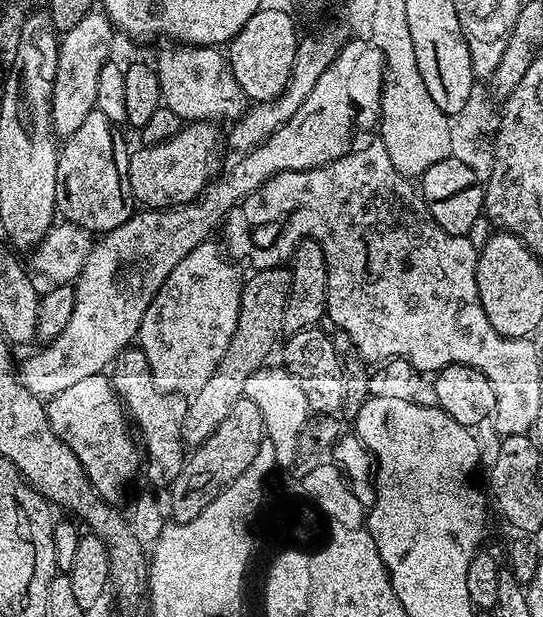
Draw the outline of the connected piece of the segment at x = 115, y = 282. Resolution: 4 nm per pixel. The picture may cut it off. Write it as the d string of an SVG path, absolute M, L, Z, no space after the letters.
M354 39L349 40L341 49L340 53L337 54L336 58L330 63L328 69L326 69L322 76L320 76L318 83L315 83L314 89L310 91L310 95L307 95L305 102L298 107L297 113L294 114L284 126L277 130L276 133L272 134L267 141L263 144L257 145L257 147L251 151L245 152L243 156L239 158L241 161L229 171L228 177L221 176L218 180L209 184L208 188L205 189L195 201L191 201L188 205L177 205L175 209L145 208L143 211L133 212L132 217L126 223L122 223L122 227L114 227L114 231L103 234L103 236L93 244L92 250L89 251L89 257L85 261L85 265L74 280L76 294L74 295L74 311L70 311L70 323L66 323L62 335L58 335L53 341L47 342L47 344L41 348L44 349L41 353L36 353L33 357L26 358L22 363L21 361L19 362L18 376L22 387L26 387L26 390L30 391L31 395L38 398L51 399L57 397L62 391L66 391L66 387L74 387L74 383L82 383L82 379L90 379L90 375L104 373L105 370L112 365L113 361L116 360L116 357L137 340L142 319L146 315L146 311L150 307L154 295L160 290L162 283L166 283L170 271L174 271L174 267L178 267L178 263L182 263L182 259L186 259L186 255L190 255L190 251L194 251L199 245L203 245L205 241L209 240L209 238L213 236L212 232L214 232L215 229L217 232L217 230L223 226L224 218L227 217L228 212L230 212L239 201L246 199L254 191L258 191L258 187L262 187L262 185L269 181L274 175L285 173L286 171L306 171L307 169L317 169L323 165L328 165L332 161L336 161L339 157L346 156L354 145L354 142L352 142L352 124L356 124L360 129L375 130L377 128L378 122L381 118L380 96L384 92L385 80L386 64L382 51L378 51L376 46L371 43L365 43L364 46L360 46L358 42L354 41Z

